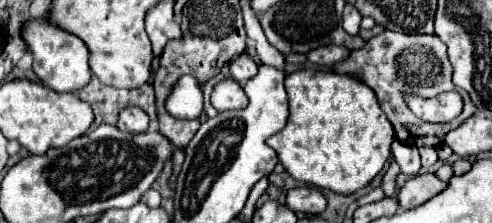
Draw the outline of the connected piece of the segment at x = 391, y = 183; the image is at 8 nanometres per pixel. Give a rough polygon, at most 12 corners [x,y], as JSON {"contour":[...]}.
{"contour":[[391,162],[383,176],[385,196],[395,196],[395,176],[399,168]]}

